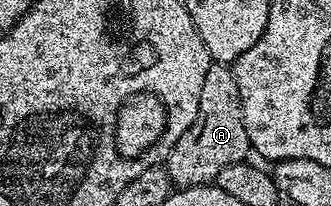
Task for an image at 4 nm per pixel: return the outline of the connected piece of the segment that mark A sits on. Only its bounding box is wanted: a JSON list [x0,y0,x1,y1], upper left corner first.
[164,64,250,187]

